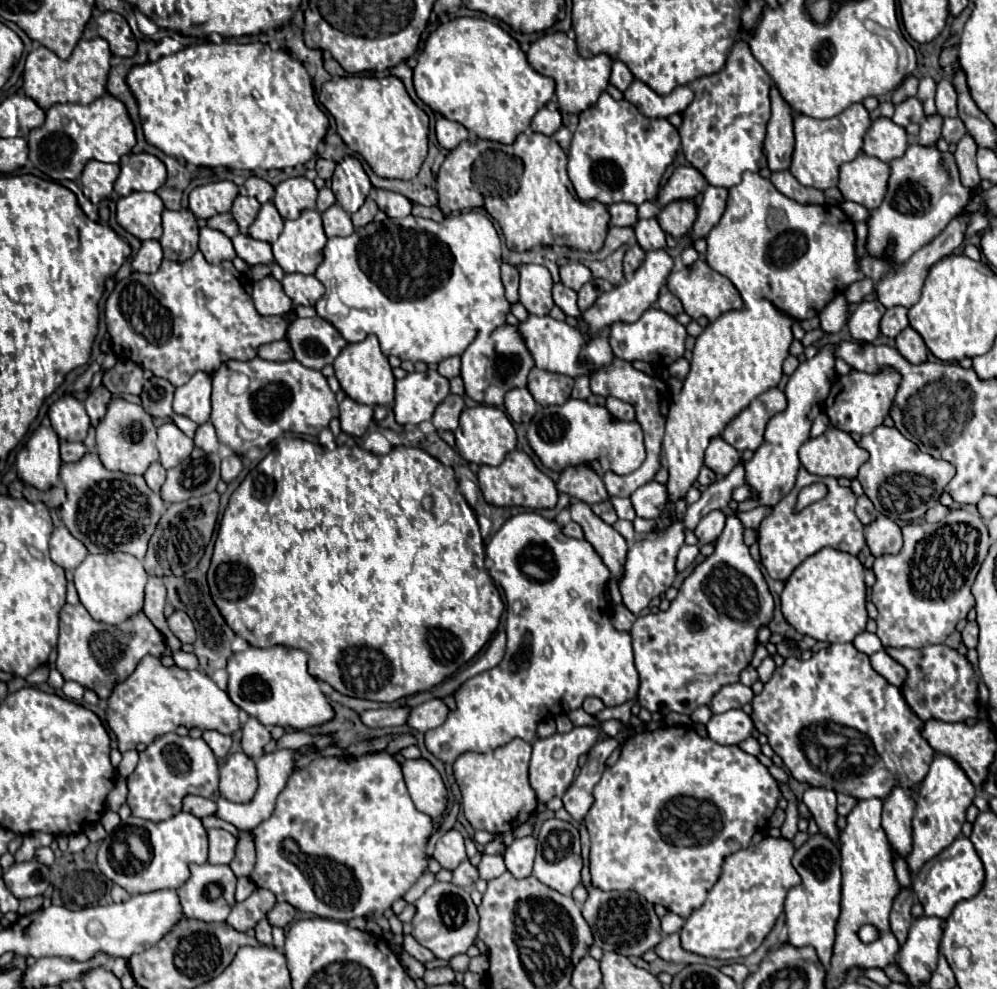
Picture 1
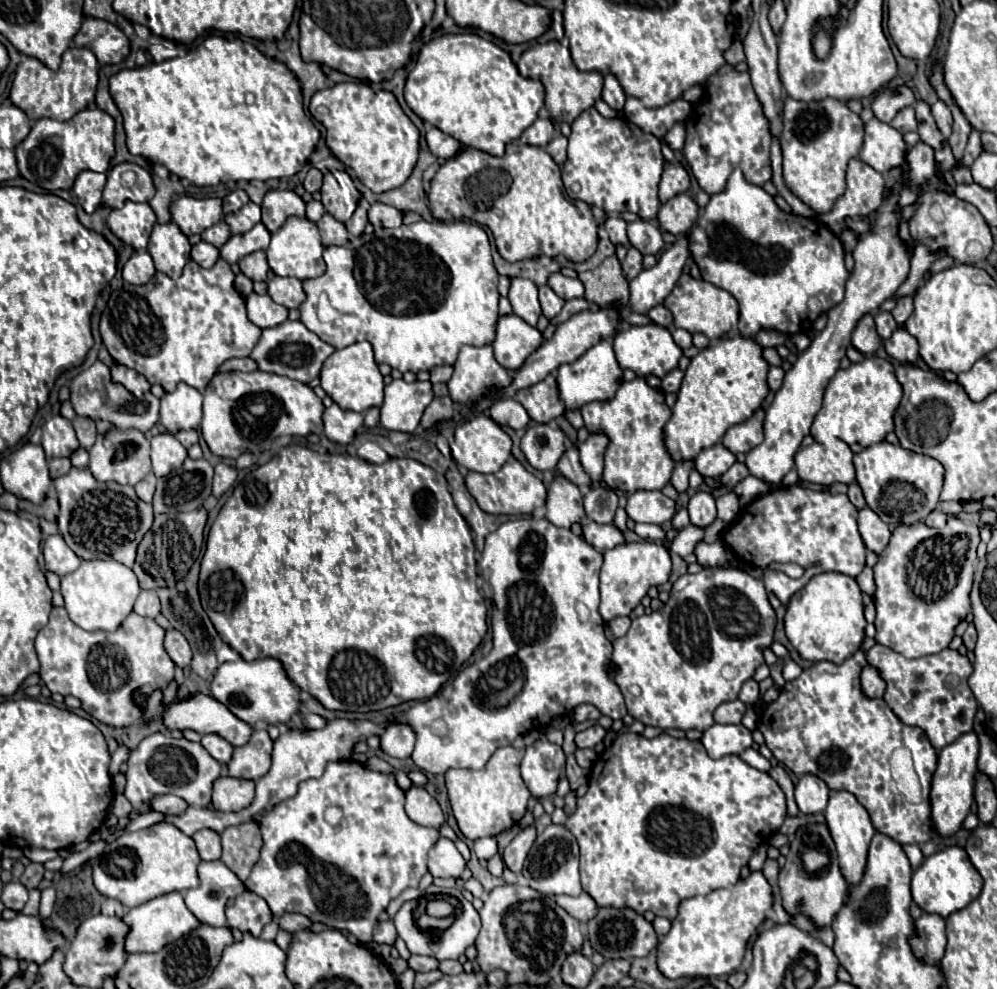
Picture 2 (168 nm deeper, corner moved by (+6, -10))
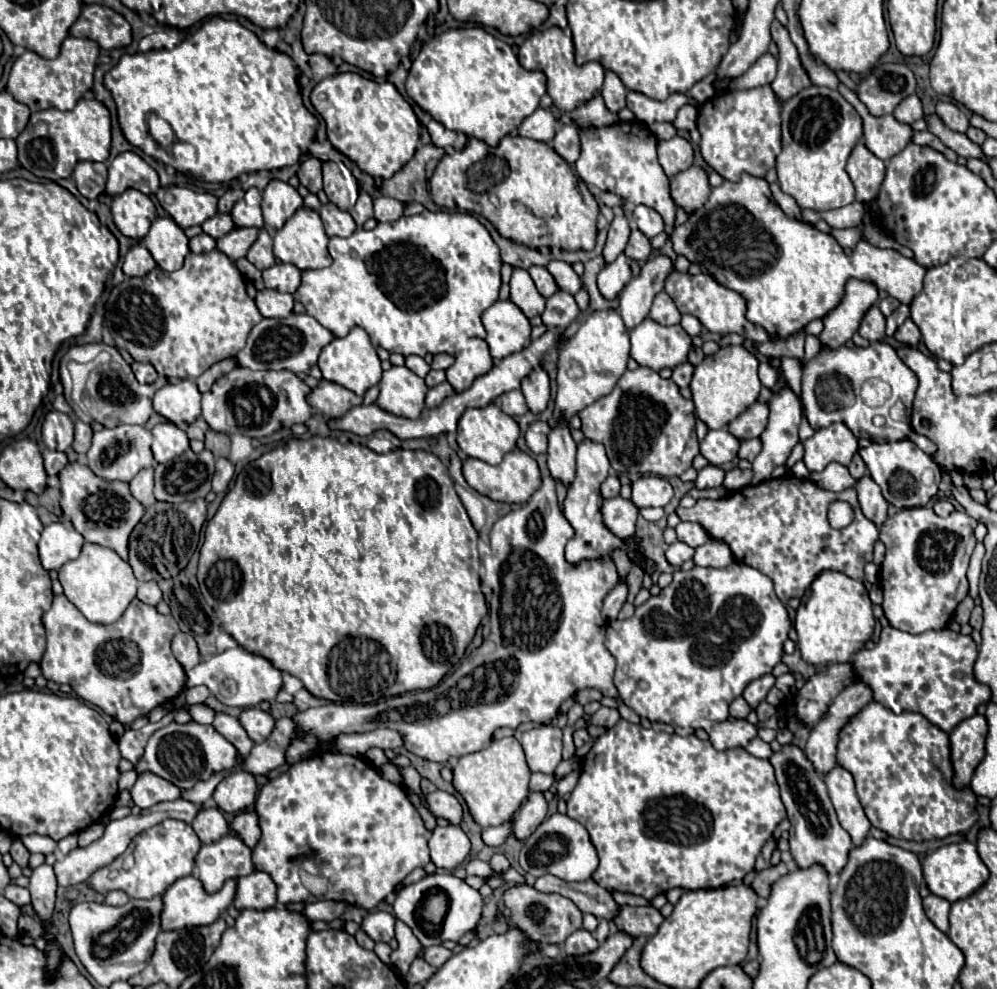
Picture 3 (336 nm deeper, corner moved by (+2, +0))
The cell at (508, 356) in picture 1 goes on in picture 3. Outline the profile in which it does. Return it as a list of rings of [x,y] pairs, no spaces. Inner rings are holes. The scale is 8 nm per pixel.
[[[469,339],[467,347],[455,355],[455,363],[445,371],[447,381],[455,391],[465,391],[473,385],[473,381],[493,367],[493,359],[489,355],[489,347],[483,339]]]

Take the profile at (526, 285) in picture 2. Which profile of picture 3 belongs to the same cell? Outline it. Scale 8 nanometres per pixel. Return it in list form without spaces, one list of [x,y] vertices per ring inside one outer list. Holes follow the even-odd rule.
[[[513,269],[511,277],[511,303],[515,303],[525,317],[539,317],[545,309],[545,299],[533,285],[533,279],[525,269]]]

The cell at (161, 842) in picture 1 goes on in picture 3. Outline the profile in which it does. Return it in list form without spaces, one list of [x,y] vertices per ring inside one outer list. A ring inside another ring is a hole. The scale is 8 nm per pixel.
[[[165,819],[149,827],[147,831],[135,835],[127,851],[105,869],[97,869],[87,879],[87,885],[97,893],[109,893],[113,889],[121,889],[133,899],[153,899],[157,895],[163,895],[165,889],[173,885],[177,879],[191,875],[195,867],[193,857],[197,855],[199,847],[201,841],[191,825],[177,819]]]

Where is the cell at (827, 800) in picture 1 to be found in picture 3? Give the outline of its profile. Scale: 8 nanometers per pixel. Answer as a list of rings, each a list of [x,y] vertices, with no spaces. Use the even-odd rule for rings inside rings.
[[[855,681],[849,687],[845,687],[831,701],[825,715],[813,727],[805,745],[805,753],[819,773],[829,773],[829,769],[837,765],[835,753],[841,729],[859,713],[859,709],[863,709],[871,701],[873,697],[869,693],[869,687],[861,685],[861,681]]]

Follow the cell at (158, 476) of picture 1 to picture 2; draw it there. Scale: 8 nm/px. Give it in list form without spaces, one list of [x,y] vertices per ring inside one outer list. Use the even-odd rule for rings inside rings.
[[[149,473],[145,479],[141,479],[141,481],[135,485],[135,491],[137,491],[137,495],[139,495],[143,501],[151,503],[151,499],[153,499],[153,493],[155,493],[155,483],[157,483],[157,477],[155,477],[153,473]]]

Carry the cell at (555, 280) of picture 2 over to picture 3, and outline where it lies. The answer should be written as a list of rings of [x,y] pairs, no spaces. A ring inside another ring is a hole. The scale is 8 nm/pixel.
[[[551,261],[551,263],[547,265],[547,269],[549,269],[549,273],[553,275],[553,279],[555,279],[555,283],[557,283],[557,287],[559,287],[561,291],[575,295],[575,293],[581,289],[581,279],[579,279],[579,275],[573,271],[573,267],[571,267],[569,263]]]

